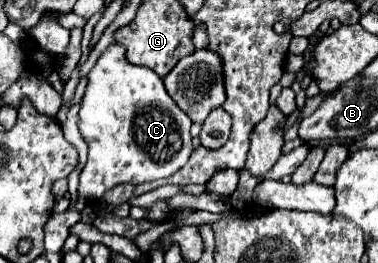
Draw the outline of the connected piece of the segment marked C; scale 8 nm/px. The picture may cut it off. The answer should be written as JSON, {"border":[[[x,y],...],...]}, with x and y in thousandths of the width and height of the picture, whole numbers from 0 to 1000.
{"border":[[[283,175],[257,243],[230,281],[230,335],[209,411],[209,502],[235,555],[235,608],[214,654],[209,738],[230,768],[251,768],[310,700],[378,700],[452,669],[479,631],[489,631],[500,586],[511,578],[500,479],[505,456],[479,433],[479,411],[468,411],[458,373],[447,373],[442,342],[431,335],[431,304],[405,266],[341,243],[331,221],[331,175]]]}

